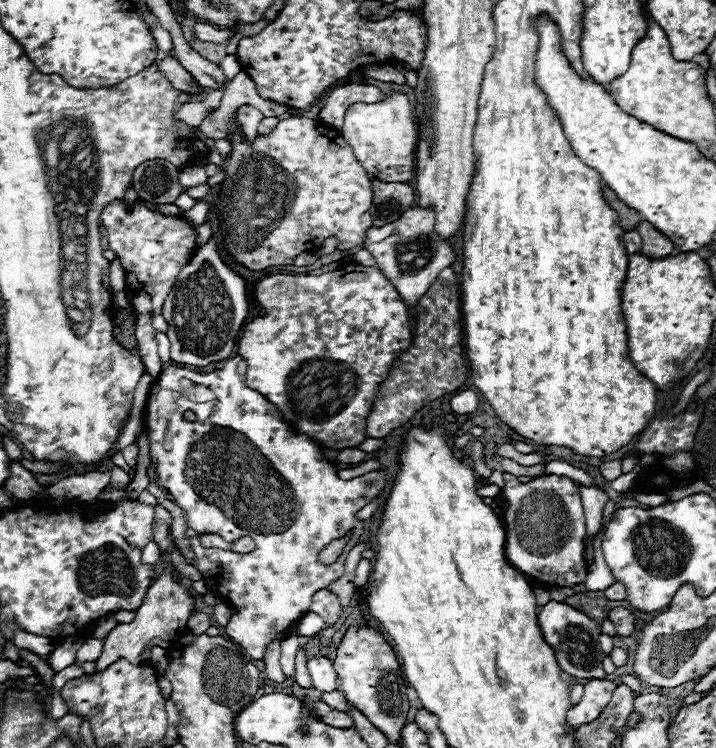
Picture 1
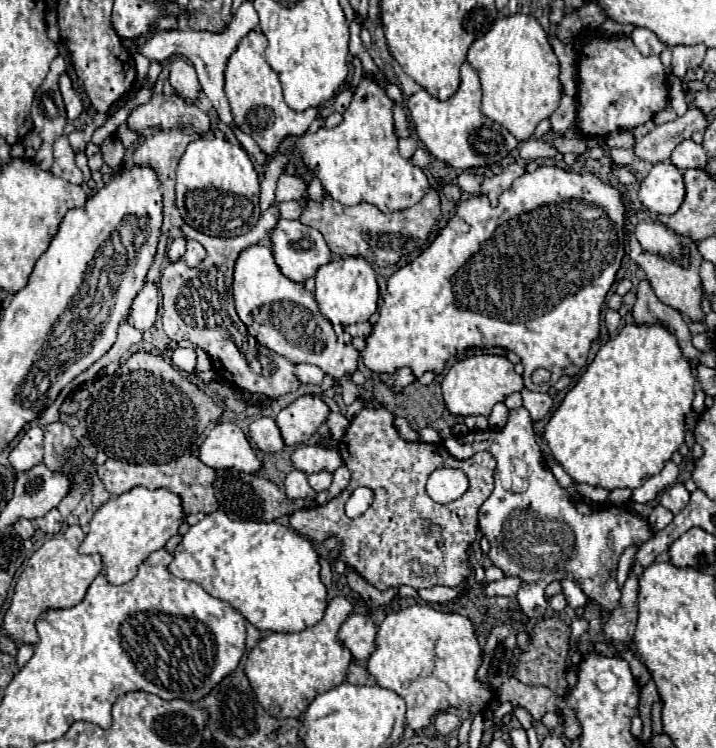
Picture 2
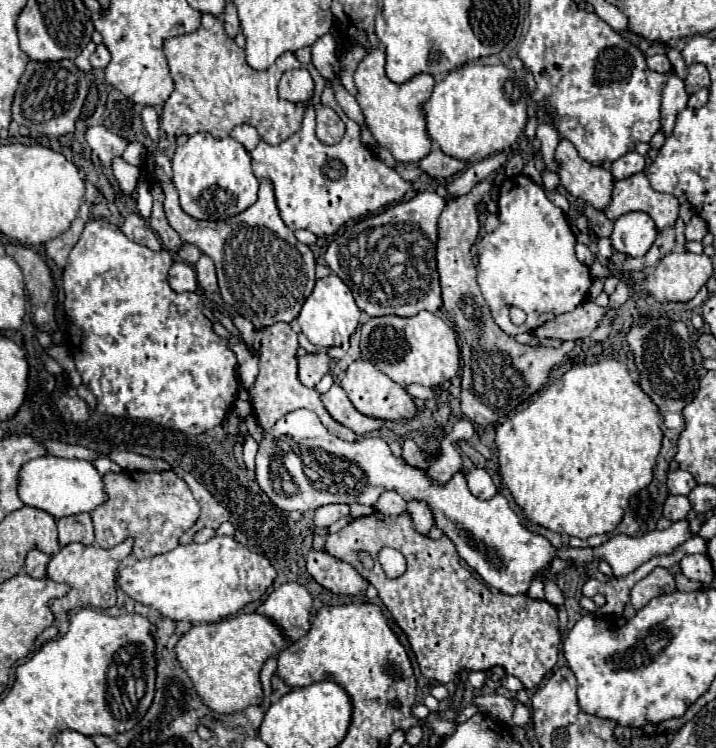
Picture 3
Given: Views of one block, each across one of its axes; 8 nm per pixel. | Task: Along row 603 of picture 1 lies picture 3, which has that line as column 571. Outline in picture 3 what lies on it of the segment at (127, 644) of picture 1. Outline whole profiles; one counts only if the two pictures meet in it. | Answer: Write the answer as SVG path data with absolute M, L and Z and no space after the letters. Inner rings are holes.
M560 140L556 148L556 162L560 164L560 184L576 198L584 200L596 210L610 204L614 178L602 166L590 166L582 160L570 140Z

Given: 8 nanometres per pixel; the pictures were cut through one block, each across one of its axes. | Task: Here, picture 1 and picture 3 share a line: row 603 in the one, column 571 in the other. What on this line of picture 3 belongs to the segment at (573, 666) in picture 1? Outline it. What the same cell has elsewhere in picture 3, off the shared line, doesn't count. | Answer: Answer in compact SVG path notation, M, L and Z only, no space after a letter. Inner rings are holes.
M294 410L280 418L270 430L264 430L258 442L256 454L256 480L266 496L282 510L312 512L318 506L334 502L358 502L374 506L384 490L396 490L406 500L418 498L432 506L436 516L436 526L454 542L460 558L476 570L482 580L504 594L524 594L540 570L546 570L554 556L566 558L572 564L584 564L594 558L606 560L614 576L626 576L642 562L652 556L670 554L678 544L690 538L688 522L674 522L666 530L654 530L642 538L612 536L606 544L598 548L570 548L564 544L562 550L550 546L540 534L532 534L520 522L520 518L510 510L504 496L496 494L492 500L478 500L468 492L464 474L458 472L444 488L436 486L424 470L412 468L402 460L394 458L388 444L382 438L358 438L356 442L344 442L330 434L310 410Z

